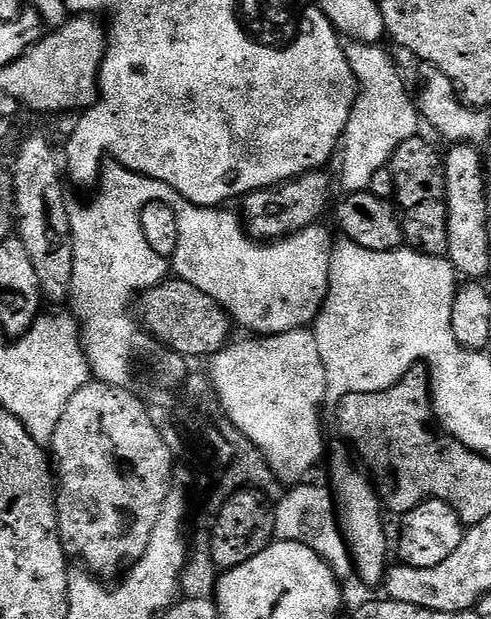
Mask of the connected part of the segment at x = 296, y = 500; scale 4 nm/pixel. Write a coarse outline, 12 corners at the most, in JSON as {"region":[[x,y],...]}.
{"region":[[328,485],[282,493],[273,528],[345,580],[349,544]]}

